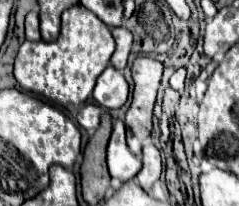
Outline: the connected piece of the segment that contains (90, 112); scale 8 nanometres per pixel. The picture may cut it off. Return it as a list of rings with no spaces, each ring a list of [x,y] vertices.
[[[84,104],[76,116],[78,124],[88,130],[88,132],[94,132],[100,124],[100,114],[102,114],[102,108],[98,104]]]

